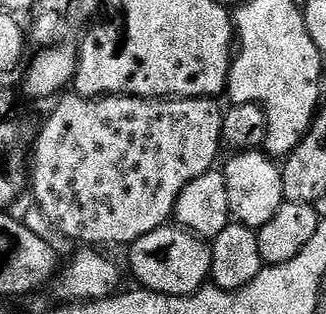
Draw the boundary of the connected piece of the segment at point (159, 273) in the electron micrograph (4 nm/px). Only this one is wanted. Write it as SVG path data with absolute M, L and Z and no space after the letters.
M172 223L150 231L150 235L142 235L142 239L135 241L127 253L128 265L136 276L135 284L151 293L161 293L167 297L190 297L205 288L212 276L211 244L205 238Z

